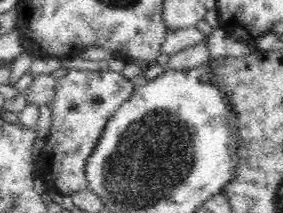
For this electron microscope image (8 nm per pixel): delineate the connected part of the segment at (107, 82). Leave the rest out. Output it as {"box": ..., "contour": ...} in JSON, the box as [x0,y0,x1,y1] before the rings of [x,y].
{"box":[44,67,135,196],"contour":[[[106,67],[98,72],[69,70],[64,78],[57,80],[55,100],[50,104],[52,124],[44,148],[51,152],[49,174],[60,193],[72,196],[88,189],[85,162],[108,120],[132,97],[135,88],[135,84],[125,79],[121,72],[111,72]]]}

